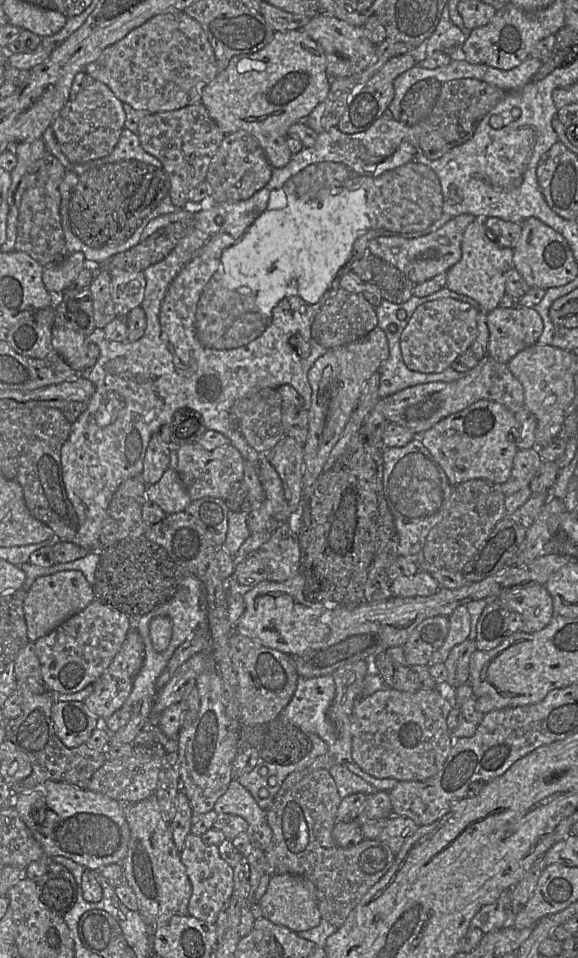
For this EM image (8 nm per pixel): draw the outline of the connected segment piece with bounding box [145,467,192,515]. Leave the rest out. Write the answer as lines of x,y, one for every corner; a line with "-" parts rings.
171,467
157,483
147,485
145,498
158,504
167,515
184,511
192,502
177,471

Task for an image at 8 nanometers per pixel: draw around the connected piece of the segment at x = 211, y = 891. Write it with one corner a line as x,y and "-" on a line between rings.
189,833
186,837
180,858
186,868
186,873
192,887
188,904
188,912
204,922
215,924
223,906
229,902
233,893
234,871
220,856
215,845
206,845
200,836

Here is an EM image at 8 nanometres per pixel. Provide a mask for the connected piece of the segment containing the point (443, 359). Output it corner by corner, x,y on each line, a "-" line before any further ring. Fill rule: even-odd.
442,298
420,305
404,329
400,346
408,369
422,373
438,373
470,349
478,335
479,311
472,305
453,298

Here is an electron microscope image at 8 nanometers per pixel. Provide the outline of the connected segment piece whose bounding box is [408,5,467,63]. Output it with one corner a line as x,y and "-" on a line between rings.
447,5
431,36
417,49
410,50
417,63
432,55
436,51
455,51
466,41
465,34
453,24

